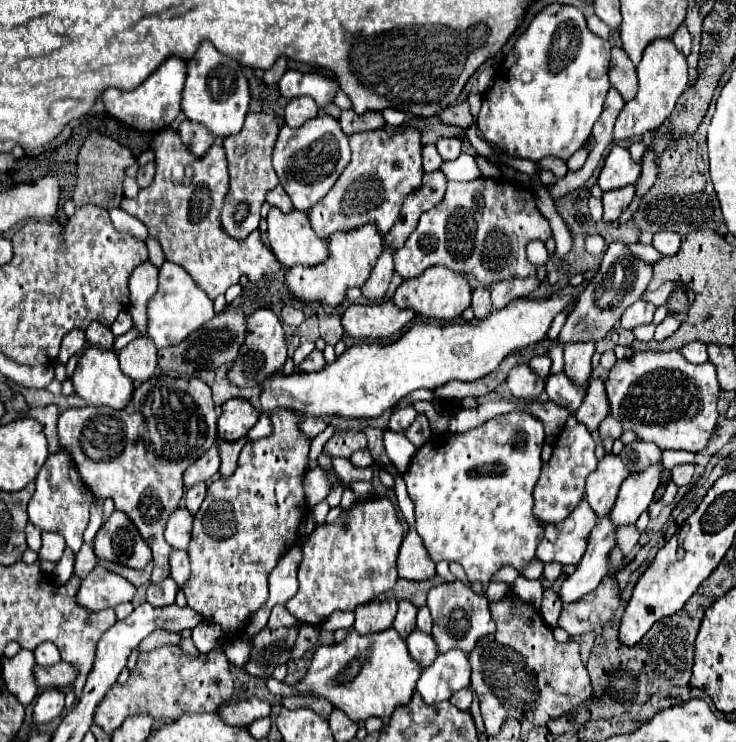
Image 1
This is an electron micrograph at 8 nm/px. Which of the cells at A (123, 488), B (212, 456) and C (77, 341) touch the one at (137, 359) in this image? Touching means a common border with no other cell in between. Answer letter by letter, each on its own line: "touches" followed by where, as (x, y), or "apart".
A: touches (145, 380)
B: apart
C: apart

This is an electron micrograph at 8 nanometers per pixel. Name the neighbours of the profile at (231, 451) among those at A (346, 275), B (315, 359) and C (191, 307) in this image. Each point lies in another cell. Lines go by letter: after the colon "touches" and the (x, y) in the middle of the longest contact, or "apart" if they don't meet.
A: apart
B: apart
C: apart

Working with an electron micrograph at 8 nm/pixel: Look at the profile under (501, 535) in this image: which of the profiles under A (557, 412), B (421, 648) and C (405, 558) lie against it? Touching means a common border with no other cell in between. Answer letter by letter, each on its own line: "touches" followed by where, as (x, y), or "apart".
A: touches (539, 421)
B: apart
C: touches (423, 547)

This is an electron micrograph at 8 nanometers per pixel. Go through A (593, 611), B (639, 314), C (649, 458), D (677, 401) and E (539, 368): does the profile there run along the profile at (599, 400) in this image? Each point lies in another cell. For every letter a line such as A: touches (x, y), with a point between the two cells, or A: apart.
A: apart
B: apart
C: apart
D: touches (606, 397)
E: apart

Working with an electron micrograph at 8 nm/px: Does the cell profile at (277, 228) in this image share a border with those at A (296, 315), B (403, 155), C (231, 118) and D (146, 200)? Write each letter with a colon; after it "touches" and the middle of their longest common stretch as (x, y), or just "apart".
A: apart
B: touches (314, 230)
C: apart
D: touches (274, 254)

